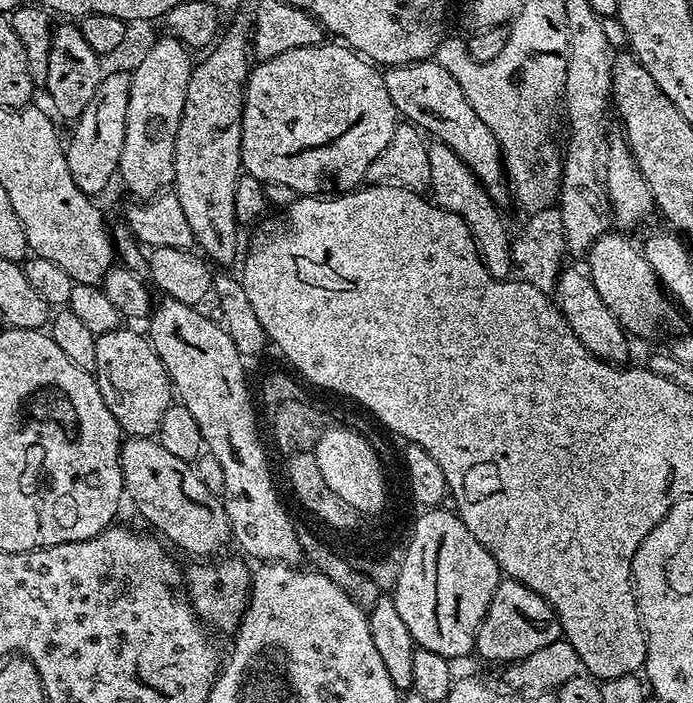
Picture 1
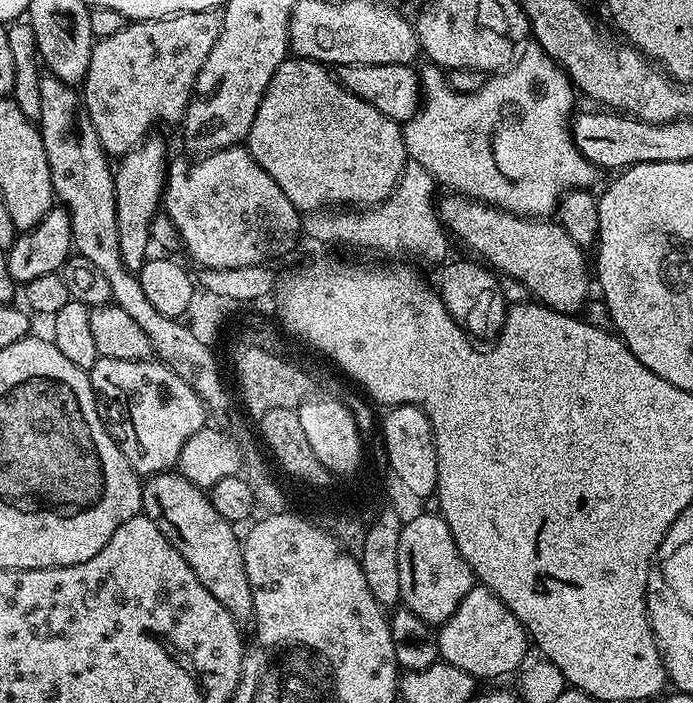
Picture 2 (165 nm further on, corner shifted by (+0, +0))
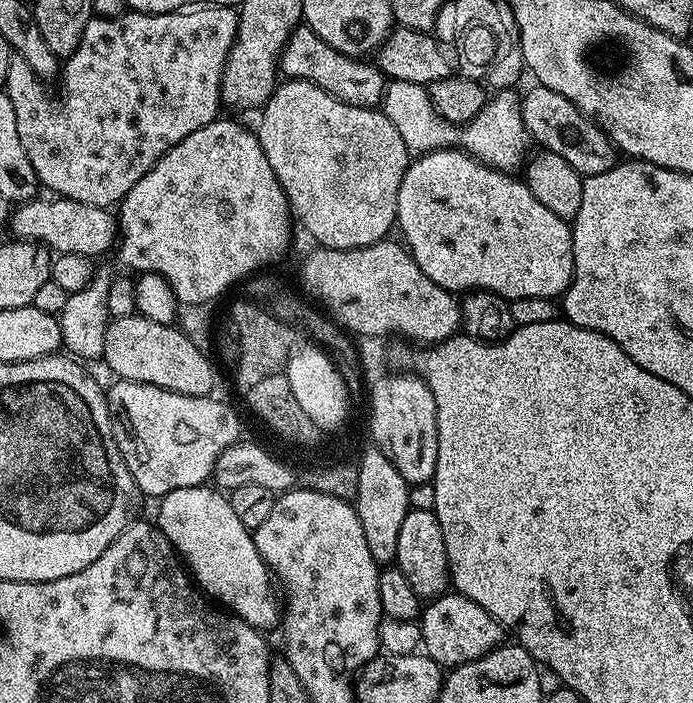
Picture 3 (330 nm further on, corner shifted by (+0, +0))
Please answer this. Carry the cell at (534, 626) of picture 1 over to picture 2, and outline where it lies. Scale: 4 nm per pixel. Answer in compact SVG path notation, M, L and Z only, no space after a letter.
M483 586L472 587L466 598L462 598L458 610L454 610L445 624L439 625L436 641L440 647L439 659L443 663L466 670L466 674L475 676L480 682L491 676L504 676L512 671L515 673L525 663L524 655L528 648L530 652L530 637L522 622L518 622L512 611Z

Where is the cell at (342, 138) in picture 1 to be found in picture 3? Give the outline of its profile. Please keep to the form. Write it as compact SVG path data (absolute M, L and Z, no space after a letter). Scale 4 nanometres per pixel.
M285 79L283 82L277 83L275 92L262 105L260 114L260 128L255 129L255 134L260 140L262 150L282 186L282 190L288 196L288 205L291 206L295 219L299 223L300 220L304 223L305 230L317 240L315 241L317 245L325 248L361 248L385 239L391 233L388 232L391 228L393 231L396 224L396 211L398 210L398 190L402 186L402 178L406 174L410 163L410 153L406 142L402 142L402 137L398 135L398 130L394 130L394 122L390 122L390 118L386 118L383 111L375 108L350 106L310 82Z

